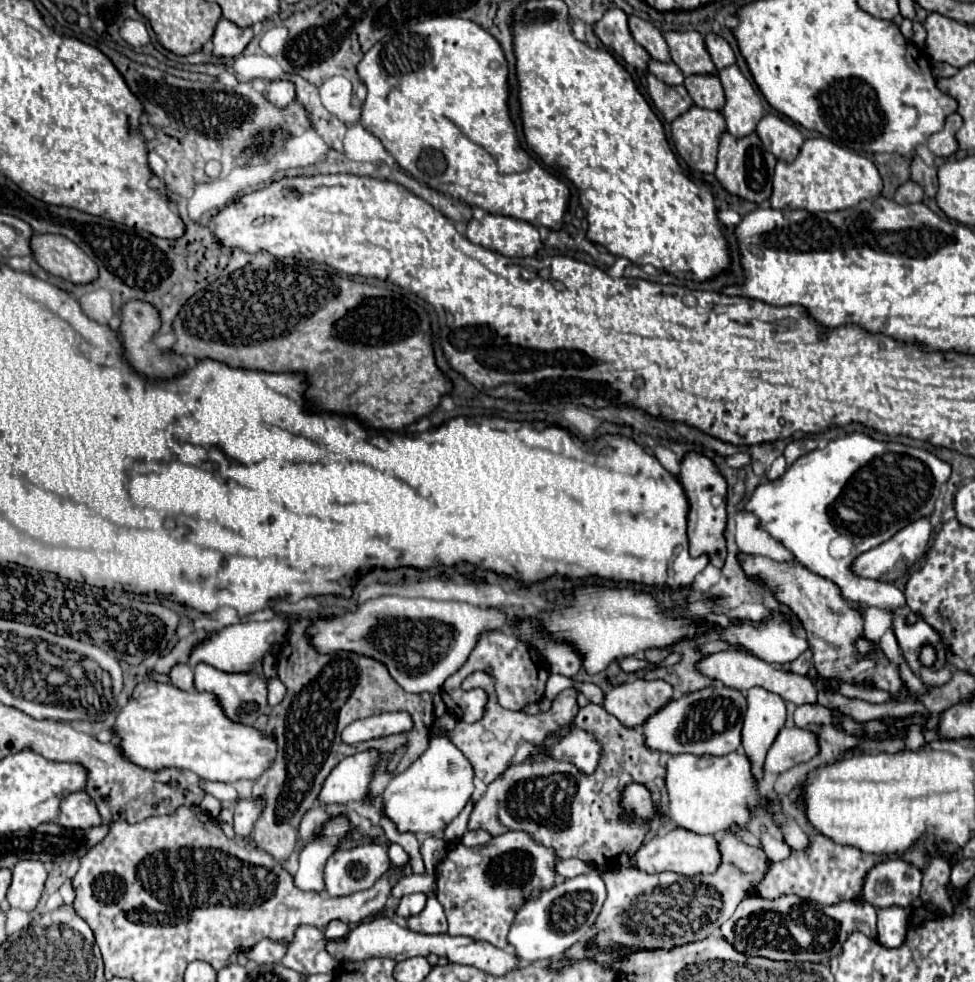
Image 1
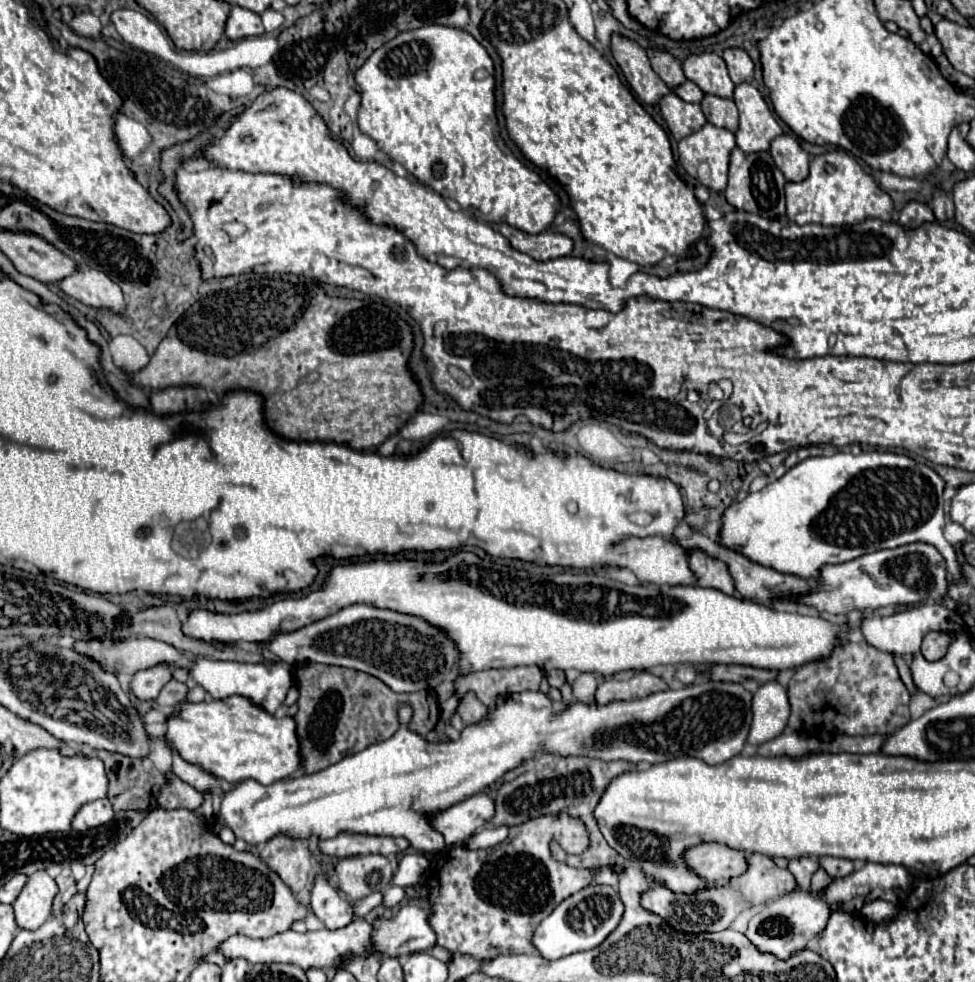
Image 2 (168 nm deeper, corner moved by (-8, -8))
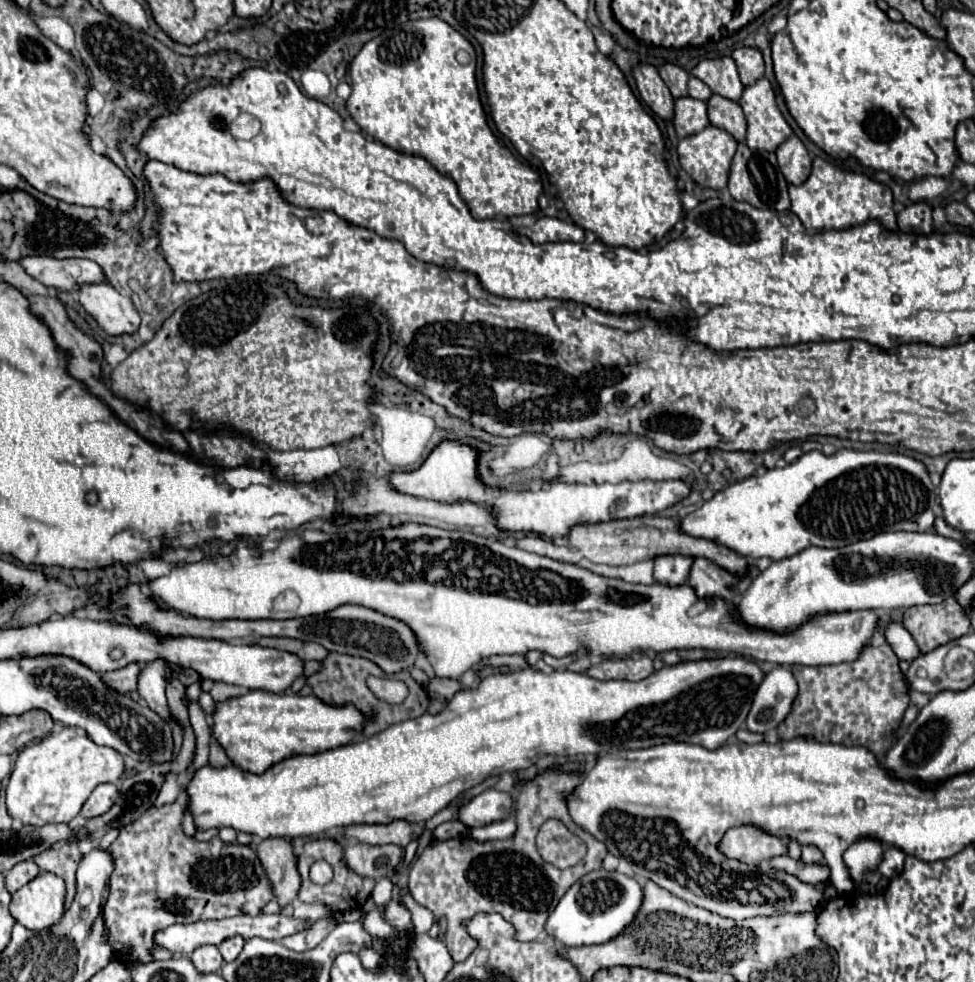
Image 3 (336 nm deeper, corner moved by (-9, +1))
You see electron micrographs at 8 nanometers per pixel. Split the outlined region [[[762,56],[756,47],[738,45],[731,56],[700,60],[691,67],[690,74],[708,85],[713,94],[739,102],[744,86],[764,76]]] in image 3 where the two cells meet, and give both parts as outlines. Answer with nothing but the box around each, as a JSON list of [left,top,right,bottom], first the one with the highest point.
[[731,45,765,86],[690,56,744,102]]

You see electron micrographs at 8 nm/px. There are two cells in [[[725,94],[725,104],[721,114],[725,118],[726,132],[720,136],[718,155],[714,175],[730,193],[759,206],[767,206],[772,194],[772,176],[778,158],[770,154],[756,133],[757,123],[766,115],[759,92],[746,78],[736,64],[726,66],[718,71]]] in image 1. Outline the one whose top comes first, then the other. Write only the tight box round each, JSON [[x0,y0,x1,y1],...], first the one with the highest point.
[[718,64,766,138],[714,131,777,206]]

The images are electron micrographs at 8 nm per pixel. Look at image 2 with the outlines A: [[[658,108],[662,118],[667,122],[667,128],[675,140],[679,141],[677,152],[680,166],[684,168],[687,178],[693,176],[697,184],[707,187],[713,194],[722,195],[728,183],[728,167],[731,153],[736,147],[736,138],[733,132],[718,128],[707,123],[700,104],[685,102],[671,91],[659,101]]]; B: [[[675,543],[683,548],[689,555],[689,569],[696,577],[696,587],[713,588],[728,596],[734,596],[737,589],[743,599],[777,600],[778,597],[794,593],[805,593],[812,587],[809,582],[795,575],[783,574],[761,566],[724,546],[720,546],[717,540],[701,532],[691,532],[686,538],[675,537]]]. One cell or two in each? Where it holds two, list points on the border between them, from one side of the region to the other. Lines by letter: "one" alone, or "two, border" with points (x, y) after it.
A: two, border (706, 123), (692, 132), (679, 141)
B: two, border (688, 553), (697, 548), (711, 557), (719, 559), (726, 566), (735, 589)

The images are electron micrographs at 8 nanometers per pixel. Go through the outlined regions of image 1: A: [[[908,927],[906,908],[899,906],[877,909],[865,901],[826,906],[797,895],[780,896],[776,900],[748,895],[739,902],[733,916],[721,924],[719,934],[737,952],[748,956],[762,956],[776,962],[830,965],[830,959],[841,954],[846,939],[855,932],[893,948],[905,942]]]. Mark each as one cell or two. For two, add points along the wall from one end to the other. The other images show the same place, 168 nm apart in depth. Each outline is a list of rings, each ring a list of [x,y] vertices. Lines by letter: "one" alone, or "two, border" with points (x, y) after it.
A: two, border (878, 909), (876, 911), (876, 938)

